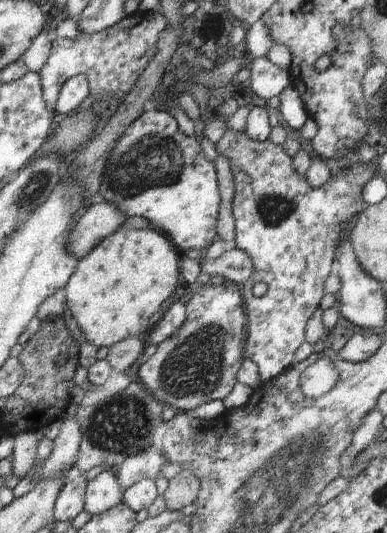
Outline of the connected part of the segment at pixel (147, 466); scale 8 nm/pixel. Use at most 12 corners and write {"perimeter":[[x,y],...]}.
{"perimeter":[[161,450],[130,455],[116,472],[122,491],[163,477]]}

